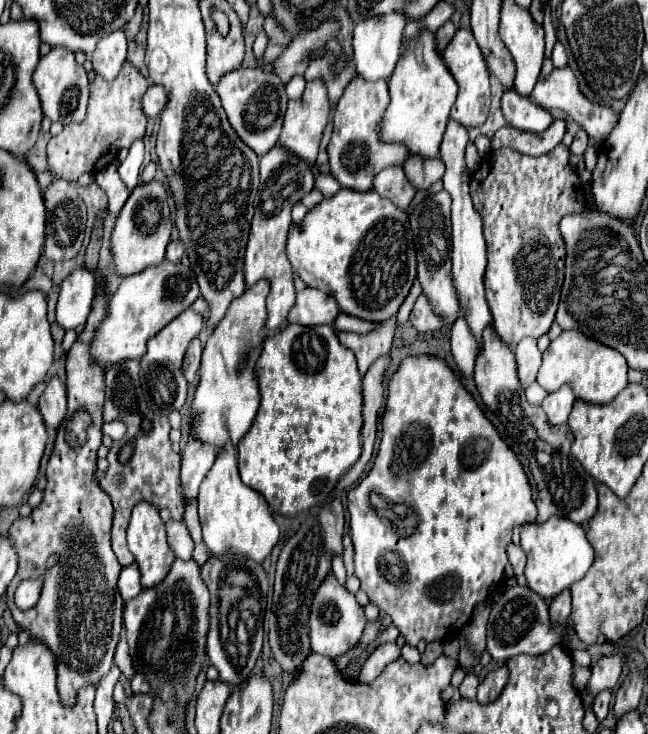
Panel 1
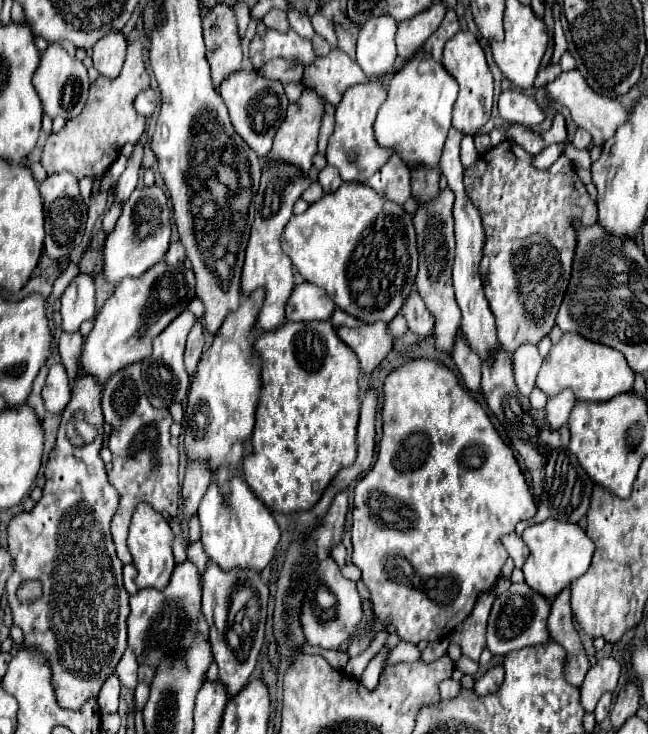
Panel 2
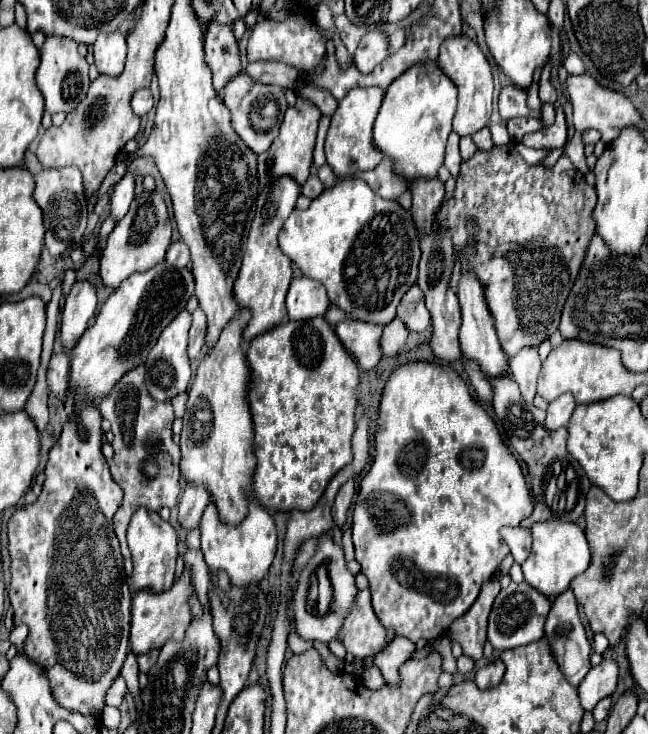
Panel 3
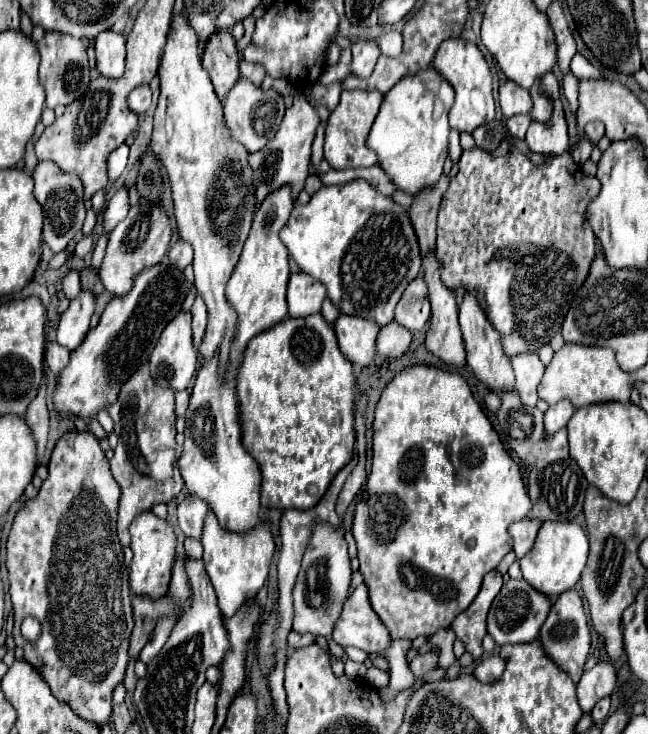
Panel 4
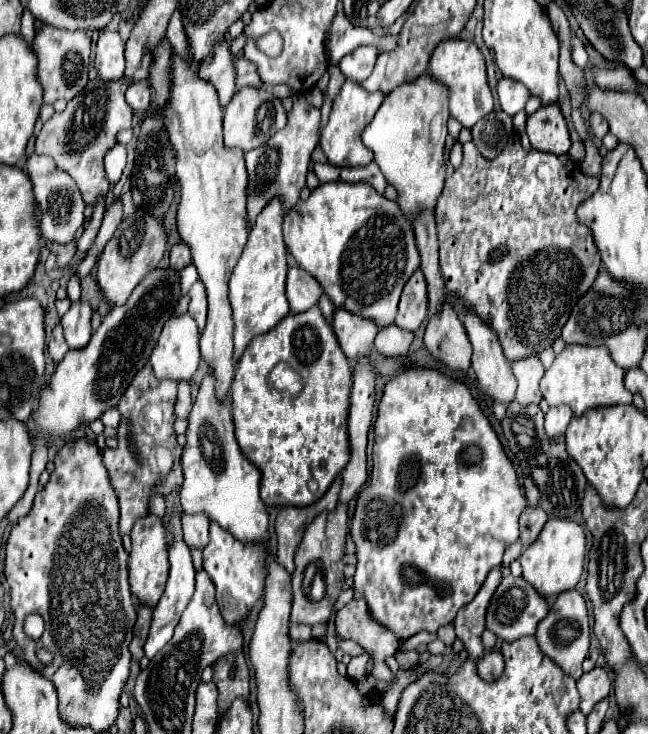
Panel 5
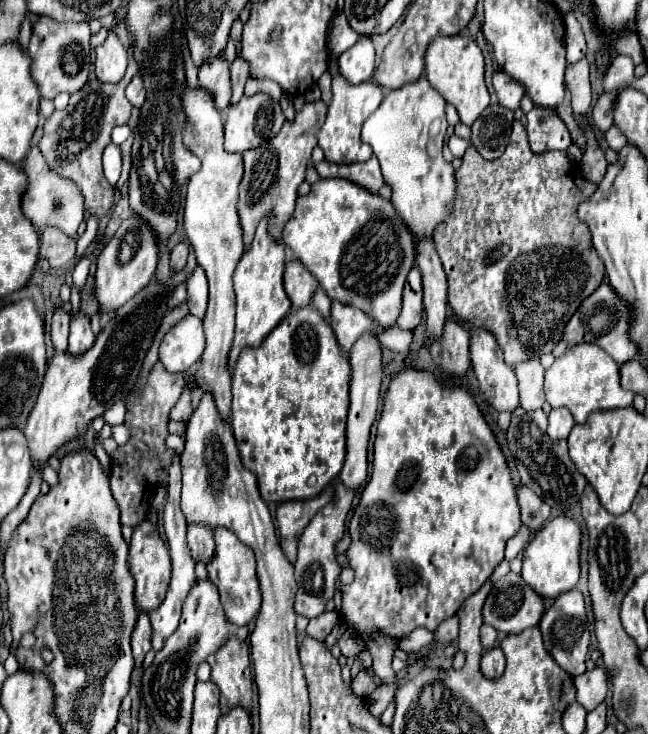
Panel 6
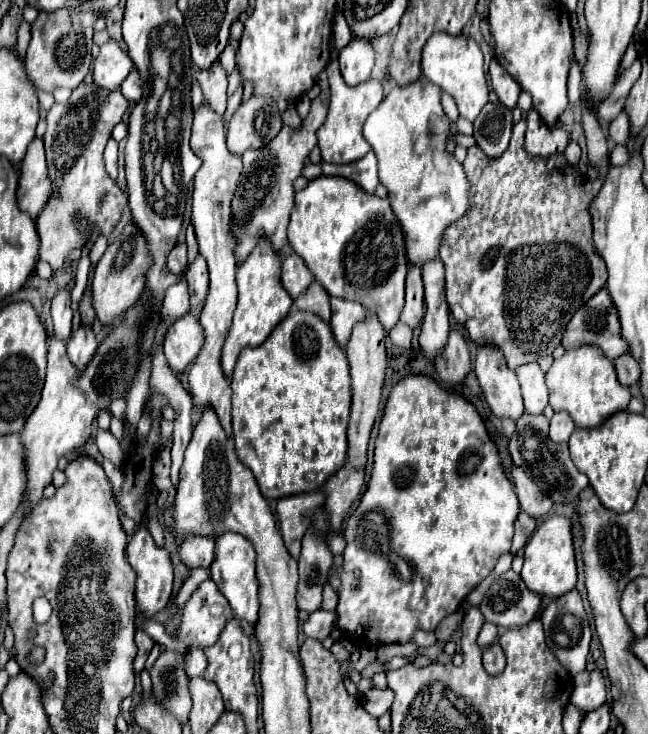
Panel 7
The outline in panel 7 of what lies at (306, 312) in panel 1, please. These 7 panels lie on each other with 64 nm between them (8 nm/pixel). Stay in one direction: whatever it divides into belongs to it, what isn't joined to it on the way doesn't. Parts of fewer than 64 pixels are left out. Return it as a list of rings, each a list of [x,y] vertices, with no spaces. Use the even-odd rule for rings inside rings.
[[[298,254],[284,258],[284,262],[282,262],[282,286],[292,296],[292,300],[302,296],[310,288],[312,282],[314,282],[314,276],[306,268],[304,260]]]

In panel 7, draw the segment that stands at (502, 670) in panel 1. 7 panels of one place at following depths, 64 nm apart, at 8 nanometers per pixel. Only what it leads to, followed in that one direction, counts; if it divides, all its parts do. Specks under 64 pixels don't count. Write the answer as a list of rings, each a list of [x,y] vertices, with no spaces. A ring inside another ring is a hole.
[[[492,644],[490,648],[484,650],[482,654],[482,664],[484,664],[484,670],[492,676],[498,676],[502,674],[504,666],[506,666],[506,656],[504,656],[504,650],[498,646],[498,644]]]

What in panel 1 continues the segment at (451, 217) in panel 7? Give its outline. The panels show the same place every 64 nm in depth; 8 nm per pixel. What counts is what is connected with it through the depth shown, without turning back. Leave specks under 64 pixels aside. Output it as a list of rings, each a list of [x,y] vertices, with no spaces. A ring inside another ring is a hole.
[[[422,30],[418,40],[408,42],[404,56],[390,76],[388,88],[390,104],[382,122],[382,138],[386,142],[406,144],[410,154],[420,154],[424,158],[436,156],[458,92],[458,84],[450,74],[442,52],[436,48],[436,32]]]

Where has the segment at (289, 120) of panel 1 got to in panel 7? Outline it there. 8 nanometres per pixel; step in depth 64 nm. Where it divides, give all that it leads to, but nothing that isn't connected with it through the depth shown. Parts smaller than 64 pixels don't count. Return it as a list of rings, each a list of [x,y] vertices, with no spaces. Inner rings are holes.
[[[320,92],[320,96],[312,100],[310,112],[302,120],[300,128],[282,126],[280,134],[274,140],[270,140],[266,146],[242,154],[244,170],[236,188],[236,196],[232,200],[234,236],[238,238],[238,248],[236,248],[238,264],[254,250],[260,232],[268,236],[274,250],[280,250],[286,244],[286,228],[288,228],[290,212],[294,208],[294,180],[302,176],[302,168],[308,160],[308,154],[316,146],[316,132],[326,118],[328,102],[330,102],[330,92]]]

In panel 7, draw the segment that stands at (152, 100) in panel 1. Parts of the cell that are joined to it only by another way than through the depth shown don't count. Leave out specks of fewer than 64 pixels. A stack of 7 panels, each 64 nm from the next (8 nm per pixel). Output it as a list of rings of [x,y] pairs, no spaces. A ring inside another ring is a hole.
[[[136,68],[128,74],[128,78],[122,82],[122,86],[120,86],[120,88],[122,88],[122,94],[126,96],[126,100],[128,100],[130,104],[138,104],[138,102],[140,102],[144,82],[140,80],[140,76],[138,76]]]

